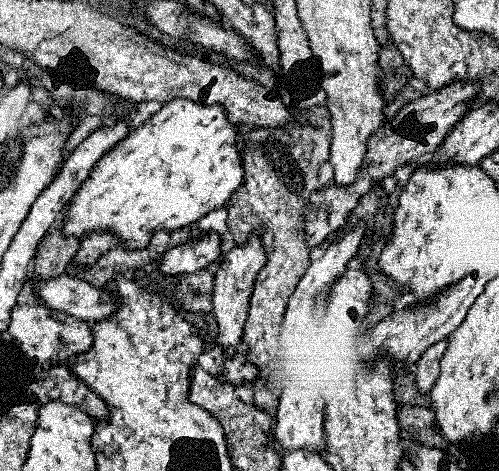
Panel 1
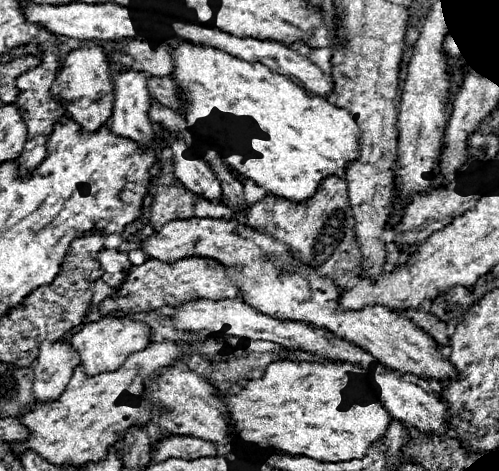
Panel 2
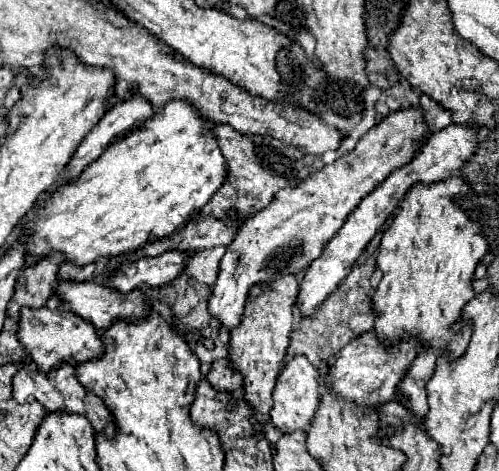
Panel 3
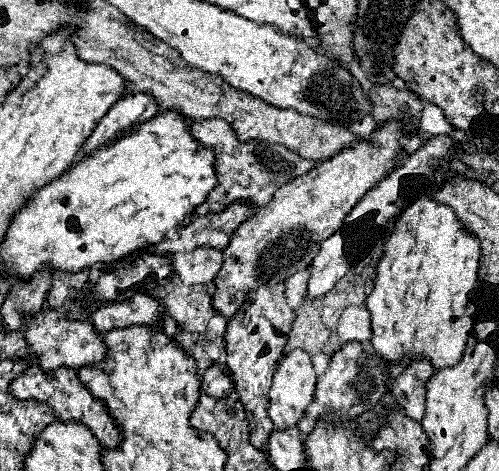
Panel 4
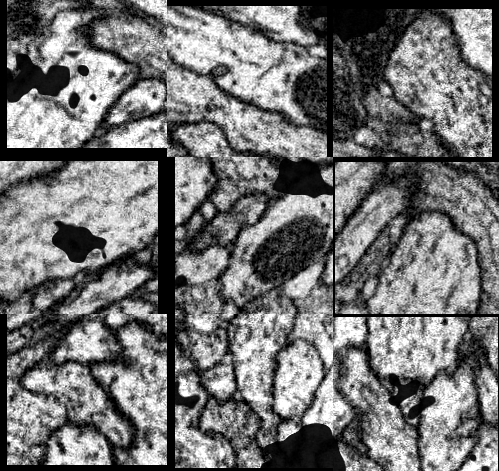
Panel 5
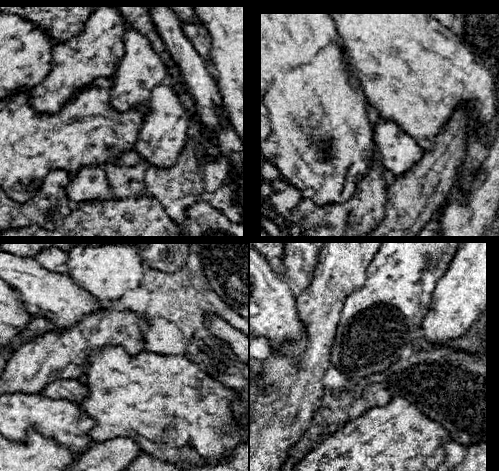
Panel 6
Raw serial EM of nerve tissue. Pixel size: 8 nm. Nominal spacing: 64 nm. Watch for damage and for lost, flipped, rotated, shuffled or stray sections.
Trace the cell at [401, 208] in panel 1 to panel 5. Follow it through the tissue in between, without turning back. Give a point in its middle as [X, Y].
[426, 305]

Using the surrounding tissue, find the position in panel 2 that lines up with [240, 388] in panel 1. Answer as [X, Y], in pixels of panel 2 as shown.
[104, 282]

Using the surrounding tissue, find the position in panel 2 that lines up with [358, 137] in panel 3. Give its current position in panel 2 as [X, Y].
[381, 301]

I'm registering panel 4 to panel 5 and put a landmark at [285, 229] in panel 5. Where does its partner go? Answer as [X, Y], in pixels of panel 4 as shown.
[277, 230]

